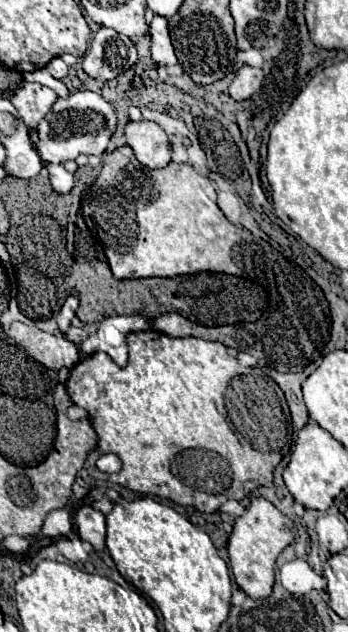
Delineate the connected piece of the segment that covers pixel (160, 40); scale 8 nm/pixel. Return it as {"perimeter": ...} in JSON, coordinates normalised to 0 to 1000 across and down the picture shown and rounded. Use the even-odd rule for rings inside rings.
{"perimeter":[[[443,25],[431,35],[431,57],[437,57],[437,95],[460,101],[506,101],[506,85],[489,66],[489,47],[483,32],[471,25]]]}

